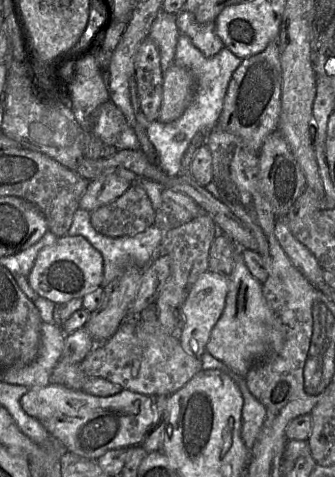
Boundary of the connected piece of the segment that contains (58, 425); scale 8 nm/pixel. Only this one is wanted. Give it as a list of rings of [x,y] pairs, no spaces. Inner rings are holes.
[[[49,383],[29,389],[20,404],[67,452],[95,461],[108,450],[139,446],[154,421],[154,398],[124,388],[117,394],[98,397]]]

